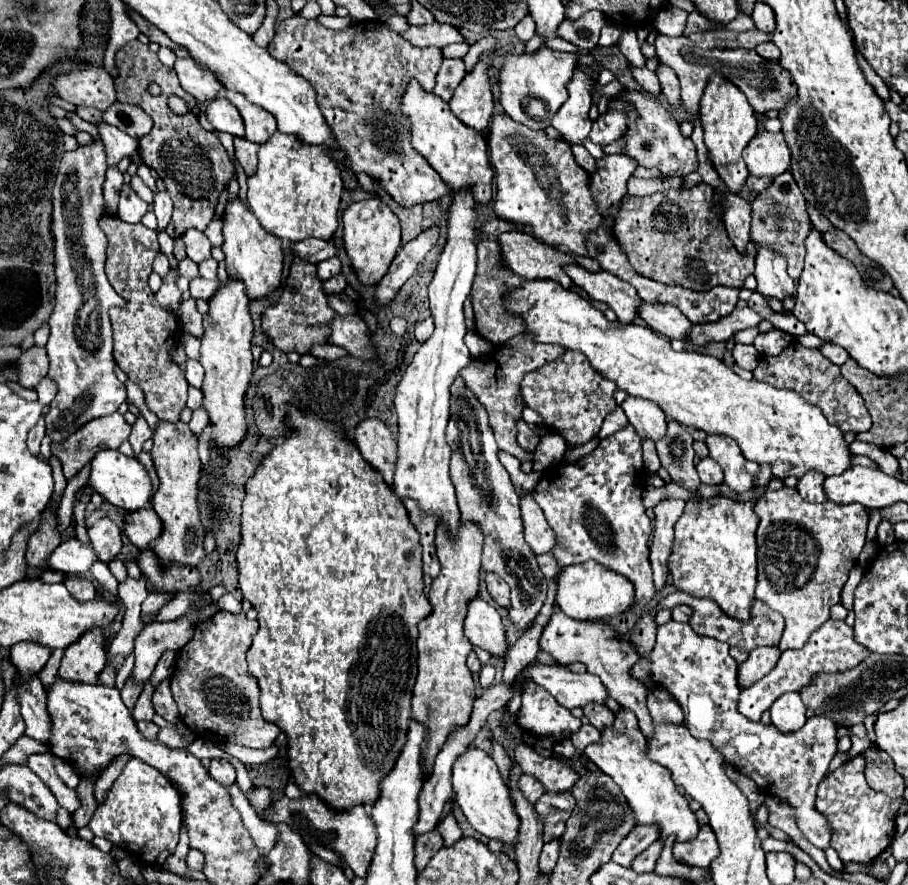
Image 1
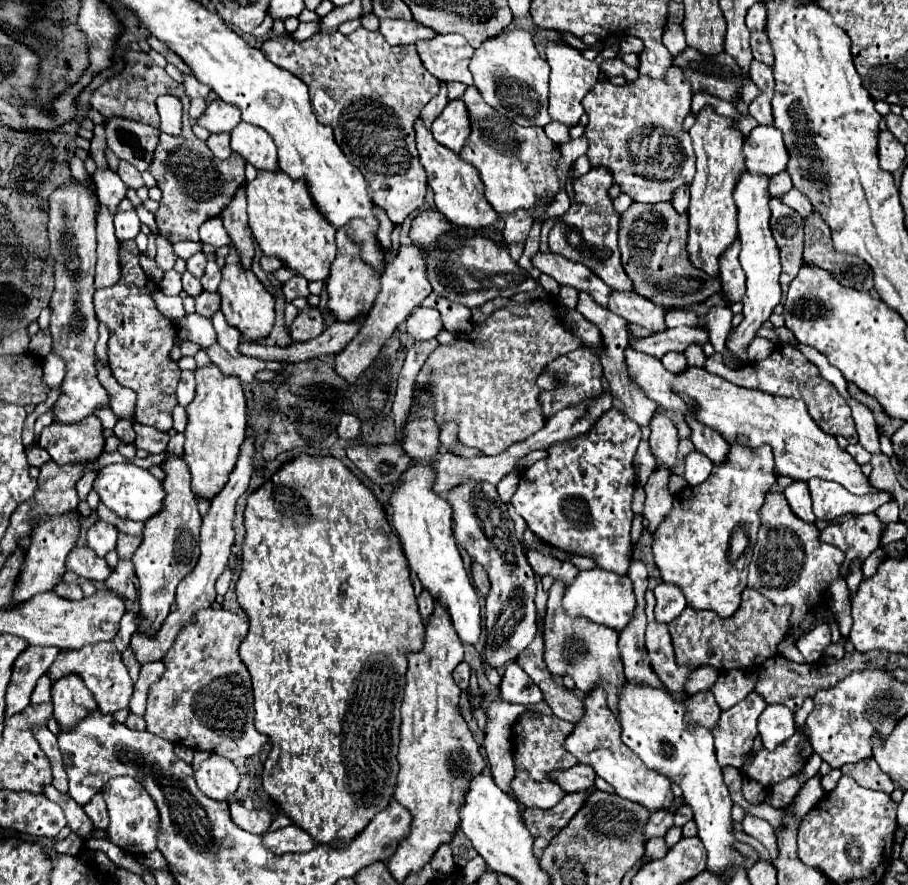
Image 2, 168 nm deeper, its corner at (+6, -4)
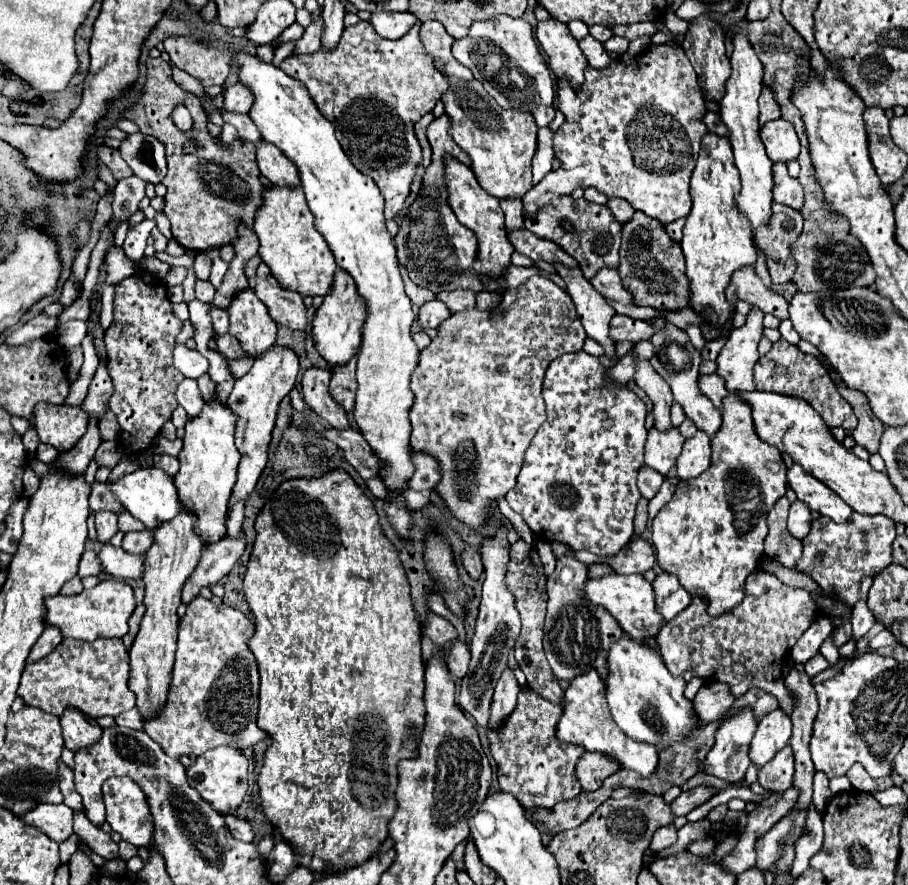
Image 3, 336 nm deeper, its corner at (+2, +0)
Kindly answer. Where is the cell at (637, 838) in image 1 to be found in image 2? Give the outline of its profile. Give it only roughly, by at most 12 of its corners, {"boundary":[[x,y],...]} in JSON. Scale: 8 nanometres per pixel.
{"boundary":[[678,808],[654,812],[644,826],[646,838],[664,836]]}

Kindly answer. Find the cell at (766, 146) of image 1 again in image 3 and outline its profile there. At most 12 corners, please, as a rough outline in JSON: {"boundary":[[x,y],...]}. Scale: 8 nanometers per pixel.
{"boundary":[[782,118],[764,124],[768,158],[796,160],[800,140],[794,126]]}

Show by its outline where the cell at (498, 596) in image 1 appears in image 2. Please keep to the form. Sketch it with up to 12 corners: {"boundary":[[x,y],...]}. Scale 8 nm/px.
{"boundary":[[472,562],[472,580],[482,596],[488,594],[490,582],[484,568]]}

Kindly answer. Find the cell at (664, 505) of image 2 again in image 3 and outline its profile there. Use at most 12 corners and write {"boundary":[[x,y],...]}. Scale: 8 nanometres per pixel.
{"boundary":[[648,432],[644,460],[666,476],[676,466],[684,438],[672,432]]}

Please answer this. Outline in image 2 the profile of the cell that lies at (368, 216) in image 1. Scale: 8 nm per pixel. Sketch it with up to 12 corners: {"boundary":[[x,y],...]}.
{"boundary":[[336,232],[328,310],[338,322],[370,312],[380,276]]}

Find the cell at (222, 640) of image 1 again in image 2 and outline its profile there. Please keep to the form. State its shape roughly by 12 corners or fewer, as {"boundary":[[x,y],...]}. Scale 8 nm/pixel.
{"boundary":[[206,608],[150,686],[146,730],[244,760],[254,728],[238,656],[248,620]]}

